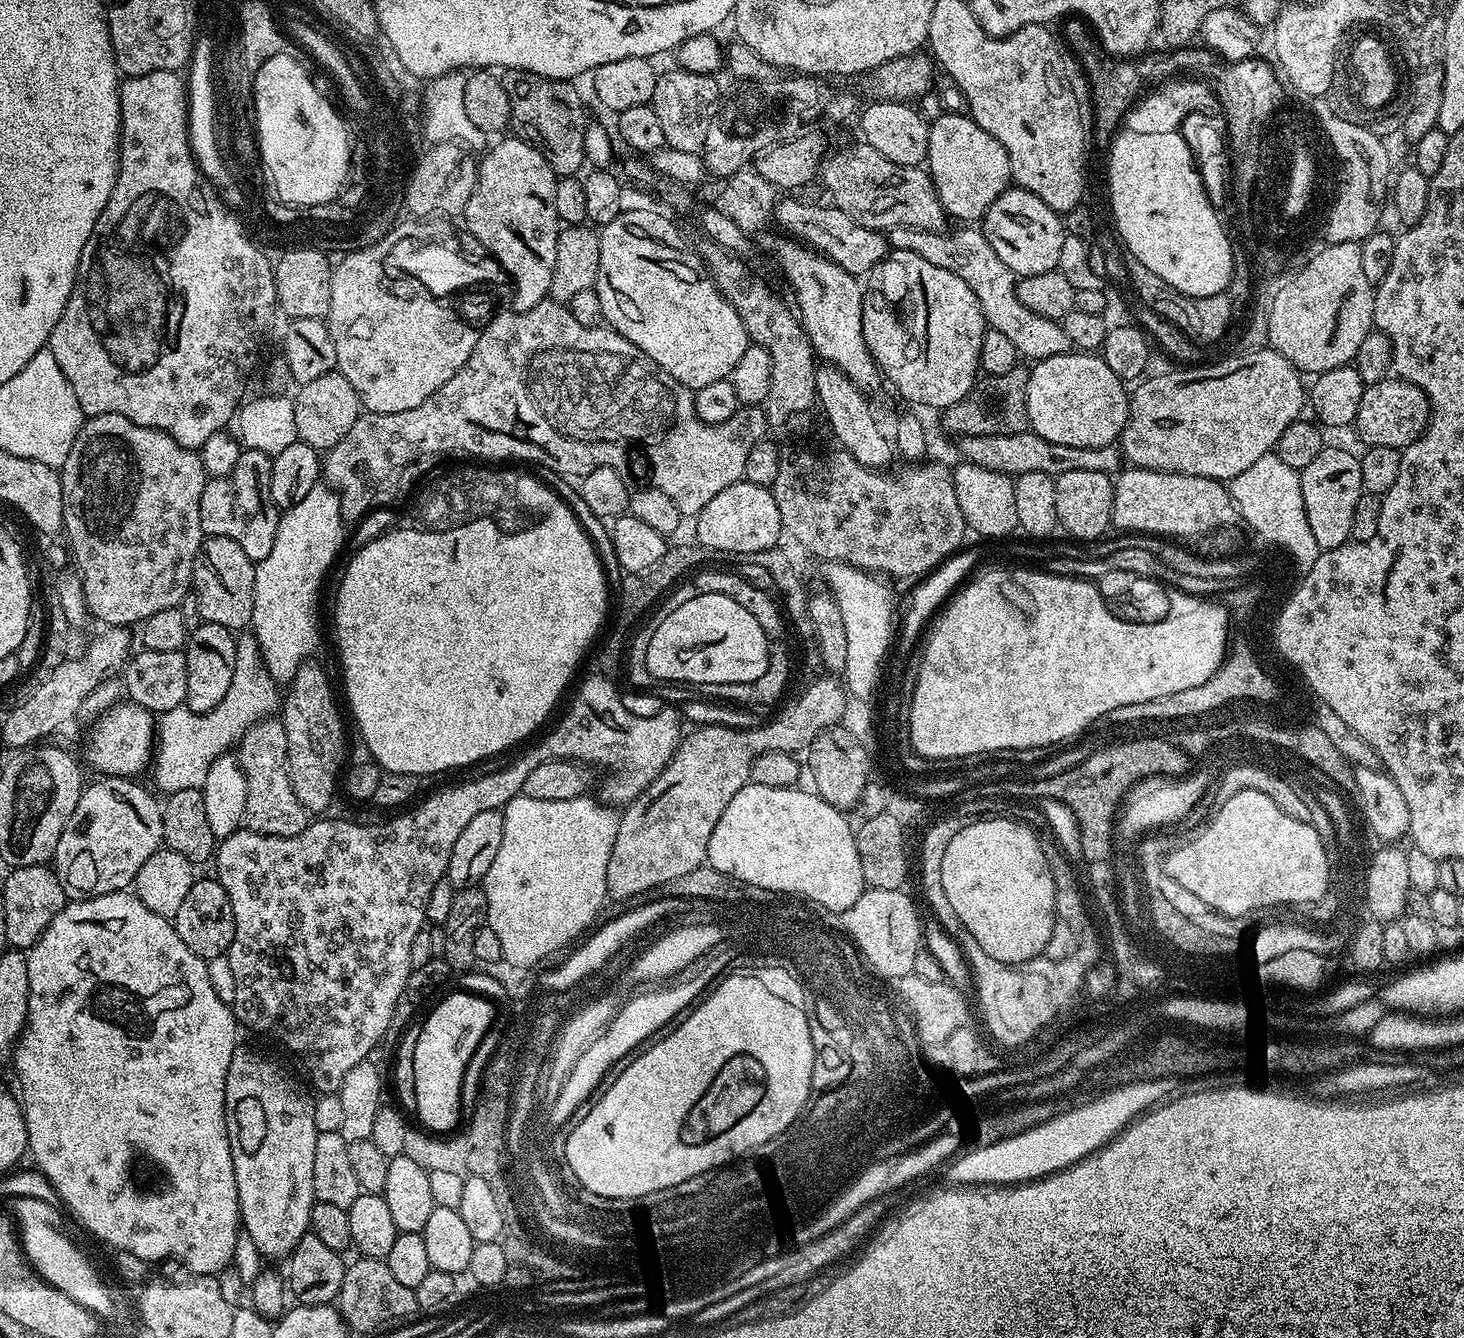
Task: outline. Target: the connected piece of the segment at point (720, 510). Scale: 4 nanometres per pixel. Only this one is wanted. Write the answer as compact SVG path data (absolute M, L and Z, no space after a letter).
M741 482L734 486L726 486L722 494L714 494L710 502L695 517L695 539L709 550L722 550L726 554L732 552L753 552L759 554L767 548L777 547L781 543L782 525L778 506L774 502L771 491L757 484Z

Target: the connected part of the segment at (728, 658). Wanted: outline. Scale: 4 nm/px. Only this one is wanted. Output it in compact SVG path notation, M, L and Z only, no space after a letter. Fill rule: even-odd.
M711 592L702 594L698 598L690 598L690 602L682 602L674 614L660 616L657 628L651 629L652 637L646 646L646 666L653 681L668 680L664 682L679 682L681 685L697 684L749 684L762 674L766 674L770 663L770 651L768 633L758 626L754 614L738 603L734 598L726 594Z

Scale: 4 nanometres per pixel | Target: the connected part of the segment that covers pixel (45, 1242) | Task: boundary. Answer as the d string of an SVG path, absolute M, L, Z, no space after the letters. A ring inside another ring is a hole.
M38 1217L32 1222L28 1222L26 1218L16 1218L16 1220L20 1226L20 1230L16 1228L16 1240L22 1238L24 1250L30 1256L30 1260L34 1262L34 1266L44 1276L48 1276L50 1282L54 1280L68 1294L78 1298L84 1308L91 1312L97 1311L101 1315L109 1316L113 1297L108 1295L107 1290L104 1289L104 1284L100 1281L99 1274L92 1269L91 1262L55 1228L54 1225L56 1224L51 1219L40 1219ZM24 1222L26 1222L26 1228L24 1228Z

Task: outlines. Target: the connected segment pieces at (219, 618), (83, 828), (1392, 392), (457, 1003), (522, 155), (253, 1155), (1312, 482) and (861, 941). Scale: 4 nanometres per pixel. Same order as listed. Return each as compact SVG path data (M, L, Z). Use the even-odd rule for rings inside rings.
M221 536L207 537L200 543L192 571L192 588L201 621L233 630L247 629L252 622L255 577L256 564L238 542L230 542L230 538Z
M105 776L96 778L92 785L85 787L78 798L78 806L74 806L74 814L70 814L70 822L66 822L66 826L62 830L62 838L58 838L58 846L54 857L54 871L58 882L62 882L62 890L65 897L69 901L89 900L95 896L105 896L111 892L123 892L135 881L138 870L142 870L142 862L146 862L146 858L150 858L150 854L154 854L163 845L164 842L164 813L161 805L156 804L156 800L143 788L142 785L136 784L135 779L125 778L122 776Z
M1389 378L1365 387L1362 402L1358 402L1354 431L1365 440L1365 445L1403 450L1423 434L1428 426L1429 415L1428 398L1421 388L1415 388L1399 378Z
M452 992L425 1020L420 1024L418 1046L414 1046L414 1094L416 1095L415 1115L420 1115L419 1123L429 1133L444 1134L460 1120L462 1106L463 1074L472 1055L478 1050L479 1044L493 1025L494 1004L475 996L472 992Z
M524 138L519 139L504 140L496 145L493 143L483 153L476 189L465 206L463 223L468 224L469 234L488 251L485 253L504 268L511 283L516 283L516 297L511 307L515 311L525 312L549 299L562 222L554 210L554 186L558 179L556 173L535 144Z
M237 1050L230 1062L224 1091L228 1137L234 1162L234 1182L238 1186L240 1219L246 1236L268 1260L291 1257L296 1244L309 1231L314 1203L314 1100L296 1085L296 1080L276 1060L256 1052Z
M1325 446L1318 458L1314 458L1310 466L1299 469L1299 473L1306 522L1310 524L1310 534L1314 534L1314 542L1321 550L1340 548L1349 543L1354 506L1358 506L1358 498L1365 493L1360 456L1344 448Z
M865 887L864 893L842 914L843 925L852 932L853 941L862 949L869 969L891 982L911 973L917 967L925 943L925 925L920 924L920 912L904 890L884 890ZM874 936L874 938L869 938Z

